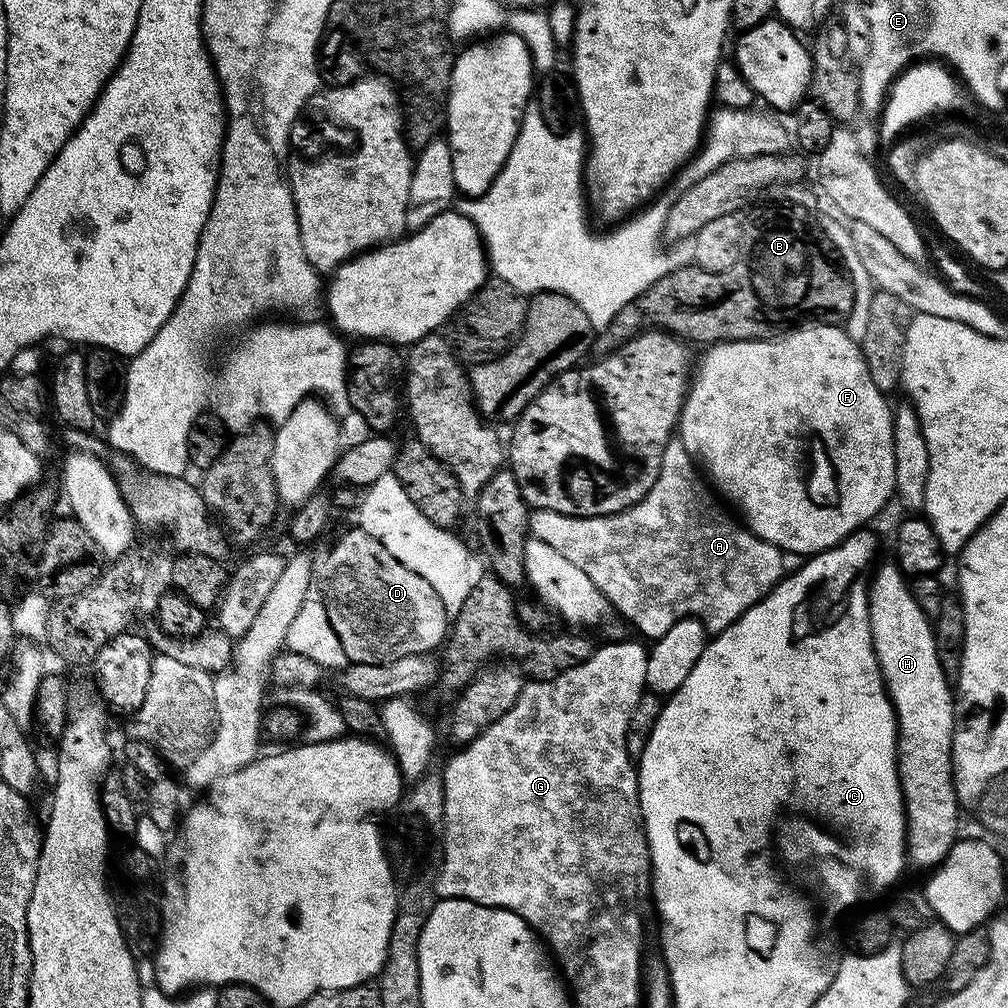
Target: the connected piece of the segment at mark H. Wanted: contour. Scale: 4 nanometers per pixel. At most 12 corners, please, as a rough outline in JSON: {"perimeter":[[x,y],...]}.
{"perimeter":[[895,563],[868,585],[896,712],[908,859],[956,843],[954,692]]}

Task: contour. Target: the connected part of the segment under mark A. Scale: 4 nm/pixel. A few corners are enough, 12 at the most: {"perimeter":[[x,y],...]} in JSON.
{"perimeter":[[673,438],[650,494],[613,516],[538,508],[649,641],[730,627],[784,579]]}

